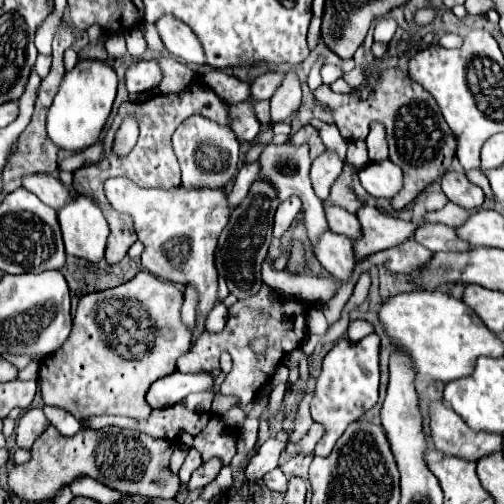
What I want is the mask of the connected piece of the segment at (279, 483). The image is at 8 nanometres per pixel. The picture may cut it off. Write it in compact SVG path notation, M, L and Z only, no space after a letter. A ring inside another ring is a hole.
M275 468L275 470L271 470L271 472L267 472L267 474L263 476L263 482L265 482L269 488L273 488L273 490L283 492L283 490L285 490L285 484L287 484L287 478L283 476L283 472L281 472L279 468Z

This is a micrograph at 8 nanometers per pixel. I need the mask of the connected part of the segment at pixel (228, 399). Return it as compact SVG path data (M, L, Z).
M216 393L211 411L215 413L215 415L222 416L235 405L239 405L237 398Z

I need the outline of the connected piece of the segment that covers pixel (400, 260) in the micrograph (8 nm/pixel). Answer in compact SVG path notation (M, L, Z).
M409 238L395 248L381 250L381 252L371 254L365 260L357 262L353 276L359 278L363 274L363 270L369 270L371 266L385 266L387 270L397 272L397 274L411 274L415 268L421 268L425 262L429 262L431 254L433 254L431 250L423 248L413 238Z

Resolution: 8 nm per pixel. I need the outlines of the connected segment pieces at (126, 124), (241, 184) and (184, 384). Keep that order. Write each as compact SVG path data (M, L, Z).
M133 114L125 116L113 142L113 152L119 156L127 155L137 142L139 135L139 126L136 117Z
M259 162L245 164L245 166L239 170L239 174L237 174L237 178L235 178L235 184L233 184L233 190L231 190L231 194L229 194L229 206L231 206L231 208L239 206L241 200L247 196L249 186L251 186L251 184L257 180L257 176L259 176L259 170L261 170L261 164L259 164Z
M173 372L155 380L147 392L147 404L151 408L167 408L171 404L181 402L191 392L213 390L213 376L209 372L199 374L181 374Z

